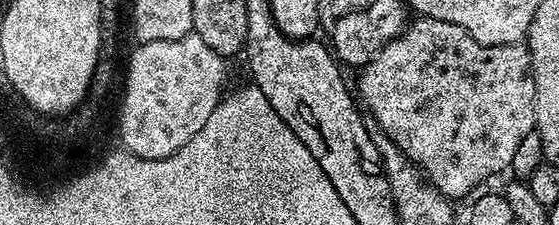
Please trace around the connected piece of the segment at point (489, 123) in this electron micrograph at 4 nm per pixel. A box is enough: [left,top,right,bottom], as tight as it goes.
[356,17,535,200]

